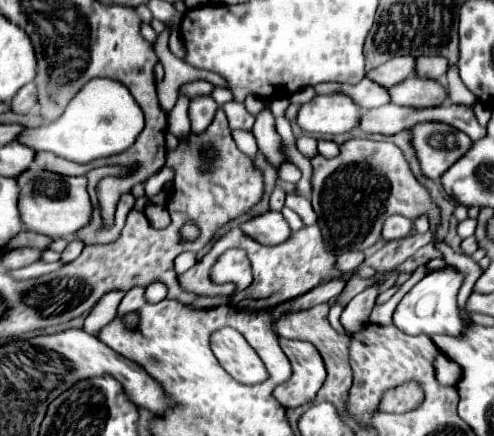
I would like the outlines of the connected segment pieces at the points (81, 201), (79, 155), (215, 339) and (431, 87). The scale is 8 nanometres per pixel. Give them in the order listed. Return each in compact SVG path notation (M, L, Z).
M33 167L21 173L17 177L17 183L21 187L21 219L35 233L43 233L49 237L71 237L85 225L89 225L93 203L87 193L87 177L63 177Z
M97 77L97 79L91 79L89 83L83 85L83 89L71 99L65 113L57 121L45 123L37 129L25 129L19 137L19 143L27 145L27 147L33 147L37 151L51 151L51 153L55 153L59 157L65 157L69 161L75 161L75 163L89 163L93 159L117 155L117 153L129 149L135 143L141 129L143 129L143 111L135 103L129 89L123 83L115 81L115 79L105 79L105 77L99 79Z
M223 327L215 331L210 338L210 346L223 365L223 369L237 381L253 385L267 379L267 371L261 359L249 349L249 343L235 329Z
M413 75L401 85L389 89L391 103L409 107L435 107L449 101L449 91L439 81Z

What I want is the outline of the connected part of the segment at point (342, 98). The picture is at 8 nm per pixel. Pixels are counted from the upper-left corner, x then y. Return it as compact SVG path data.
M345 93L317 95L297 113L297 123L303 131L313 135L347 133L359 125L363 109L357 107Z

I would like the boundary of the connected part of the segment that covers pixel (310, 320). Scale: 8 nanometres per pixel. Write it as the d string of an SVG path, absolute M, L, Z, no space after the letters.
M317 305L313 309L307 311L299 311L299 313L289 313L285 315L279 323L277 323L277 333L279 337L287 337L287 339L299 339L299 341L309 341L317 347L317 351L323 357L325 369L327 369L327 379L325 385L319 389L317 397L319 401L329 401L333 403L339 411L345 413L345 401L349 395L349 387L351 387L351 367L349 367L349 337L337 333L329 321L327 321L327 313L329 313L329 305Z

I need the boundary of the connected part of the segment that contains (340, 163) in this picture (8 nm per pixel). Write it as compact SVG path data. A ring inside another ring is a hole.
M349 139L349 141L345 141L345 143L341 145L341 153L339 153L337 157L325 159L323 155L315 155L315 157L311 159L311 165L313 165L313 175L311 175L311 187L313 187L313 191L311 191L311 205L313 205L313 211L319 215L319 217L317 217L317 225L319 225L321 231L323 231L325 247L327 247L331 253L335 253L335 255L345 253L345 251L365 251L365 249L373 247L373 245L381 239L381 229L383 229L385 217L389 217L389 215L407 215L407 217L411 217L411 219L417 219L417 217L425 215L425 217L429 219L431 233L435 233L435 231L439 229L439 225L441 225L441 211L439 211L437 203L431 199L429 191L413 177L413 173L411 173L407 161L405 161L401 149L399 149L397 145L393 145L393 143L389 143L389 141L375 141L375 143L369 143L369 141L371 141L371 139Z

